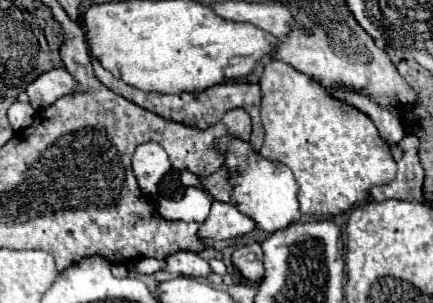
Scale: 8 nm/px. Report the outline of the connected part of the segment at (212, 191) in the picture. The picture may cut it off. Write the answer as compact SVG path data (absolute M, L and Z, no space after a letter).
M223 165L219 171L211 173L211 175L199 175L199 181L203 185L203 193L211 199L211 201L219 201L219 203L231 203L231 193L233 193L233 185L229 183L229 169Z

